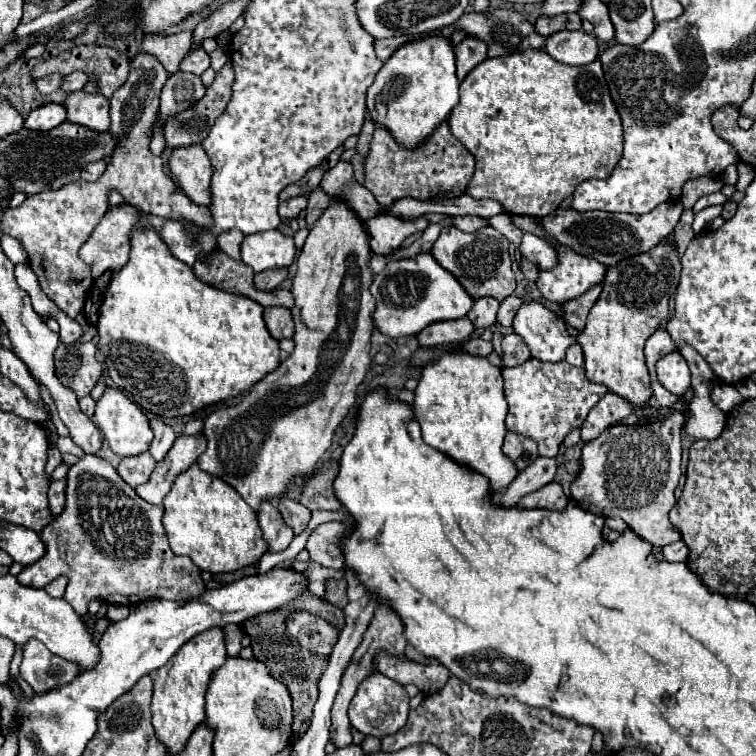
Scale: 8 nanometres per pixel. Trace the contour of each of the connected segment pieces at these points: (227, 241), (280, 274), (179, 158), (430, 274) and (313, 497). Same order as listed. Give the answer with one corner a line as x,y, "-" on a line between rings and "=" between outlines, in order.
233,228
220,234
217,239
218,249
226,253
230,258
241,260
240,246
243,239
244,234
240,230
=
265,270
265,272
259,272
253,276
253,282
255,282
255,288
257,290
275,290
283,280
287,278
287,270
=
201,144
175,148
169,156
169,170
179,178
181,190
195,202
209,206
211,162
=
421,252
403,260
389,260
387,268
373,276
371,292
377,302
377,308
373,310
373,326
389,338
419,334
423,328
439,320
463,318
473,306
473,298
461,288
451,272
445,272
445,268
433,260
431,252
=
337,464
321,466
313,476
303,482
303,492
299,502
309,510
339,510
343,504
333,492
333,480
337,476

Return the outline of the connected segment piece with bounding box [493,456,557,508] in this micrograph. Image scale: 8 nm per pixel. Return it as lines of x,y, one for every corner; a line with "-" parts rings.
539,456
533,464
529,464
529,468
521,470
517,474
517,478
503,490
503,494
495,494
493,496
493,504
495,506
503,506
503,508
513,508
517,506
517,502
527,496
529,492
535,492
537,488
553,482
557,464
555,458
543,458

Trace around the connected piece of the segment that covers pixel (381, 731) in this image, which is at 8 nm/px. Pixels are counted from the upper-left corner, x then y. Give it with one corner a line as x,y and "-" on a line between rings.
371,672
369,676
365,676
349,704
349,720
353,728
365,736
381,738
401,730
407,722
407,714
409,714
409,694
405,692
405,686
383,676
381,672

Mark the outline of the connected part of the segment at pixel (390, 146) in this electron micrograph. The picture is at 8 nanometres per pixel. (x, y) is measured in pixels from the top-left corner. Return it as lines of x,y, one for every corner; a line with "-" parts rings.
443,122
427,142
423,142
415,150
403,150
395,144
393,136
385,128
375,128
375,134
369,144
369,154
365,156
365,178
363,184
375,200
379,202
381,210
389,208
391,202
401,198
415,198
415,200
435,200
435,198
457,198
465,194
469,180
473,178
475,160
469,150
449,132
447,122

